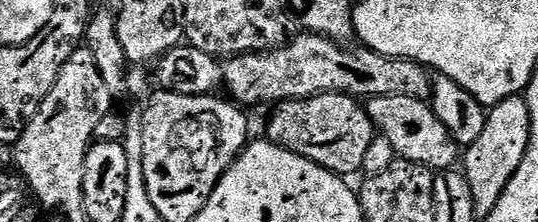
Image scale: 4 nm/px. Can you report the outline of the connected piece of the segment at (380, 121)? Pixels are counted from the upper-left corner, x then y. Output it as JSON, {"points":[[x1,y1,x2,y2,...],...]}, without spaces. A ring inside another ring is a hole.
{"points":[[378,96,367,99,366,109,379,137,390,140,397,159,422,164,433,172,451,170,461,161,462,148,450,136,450,128,438,120,431,105,410,96]]}

